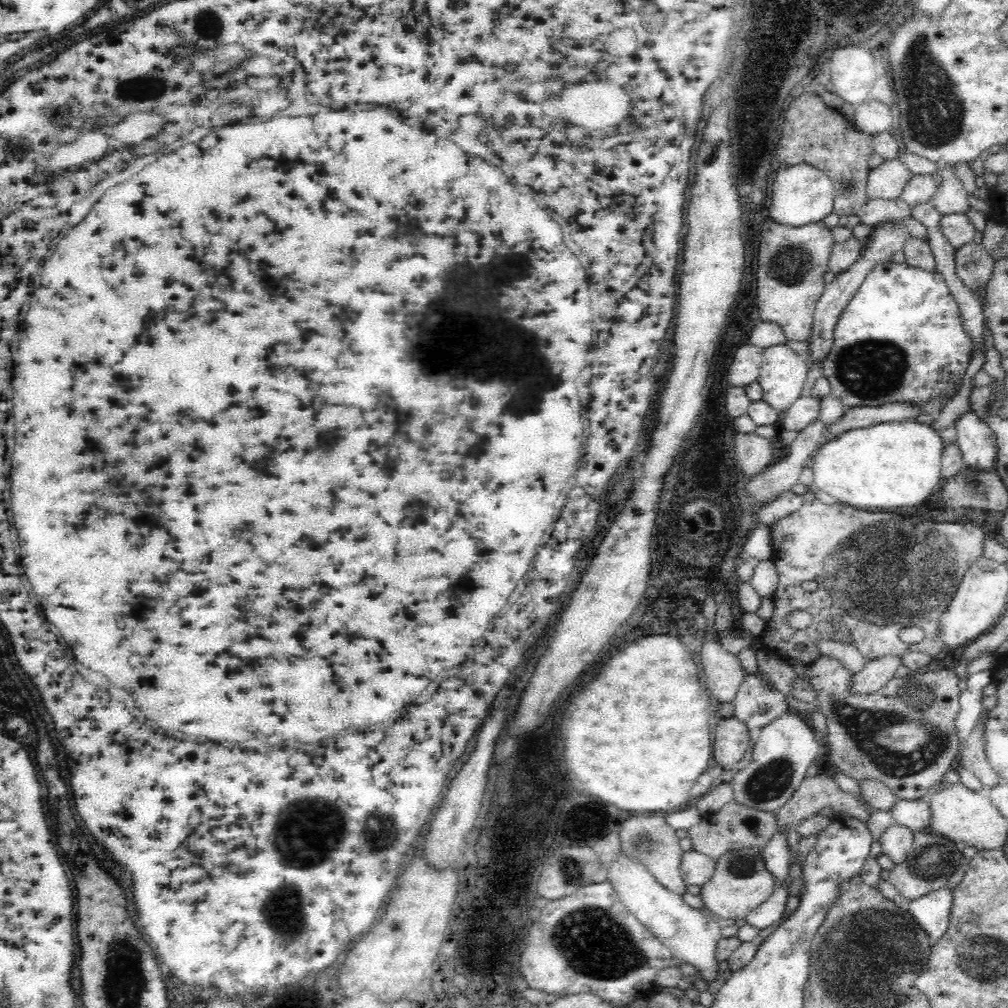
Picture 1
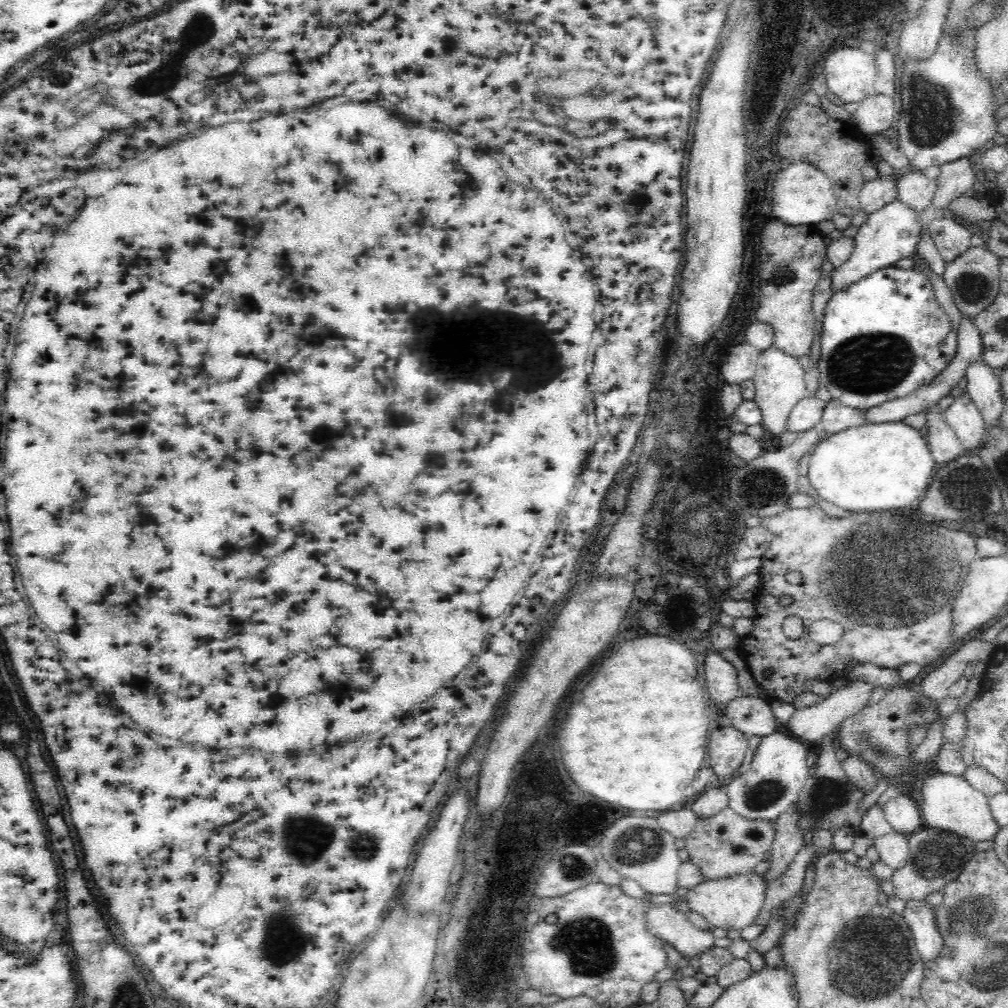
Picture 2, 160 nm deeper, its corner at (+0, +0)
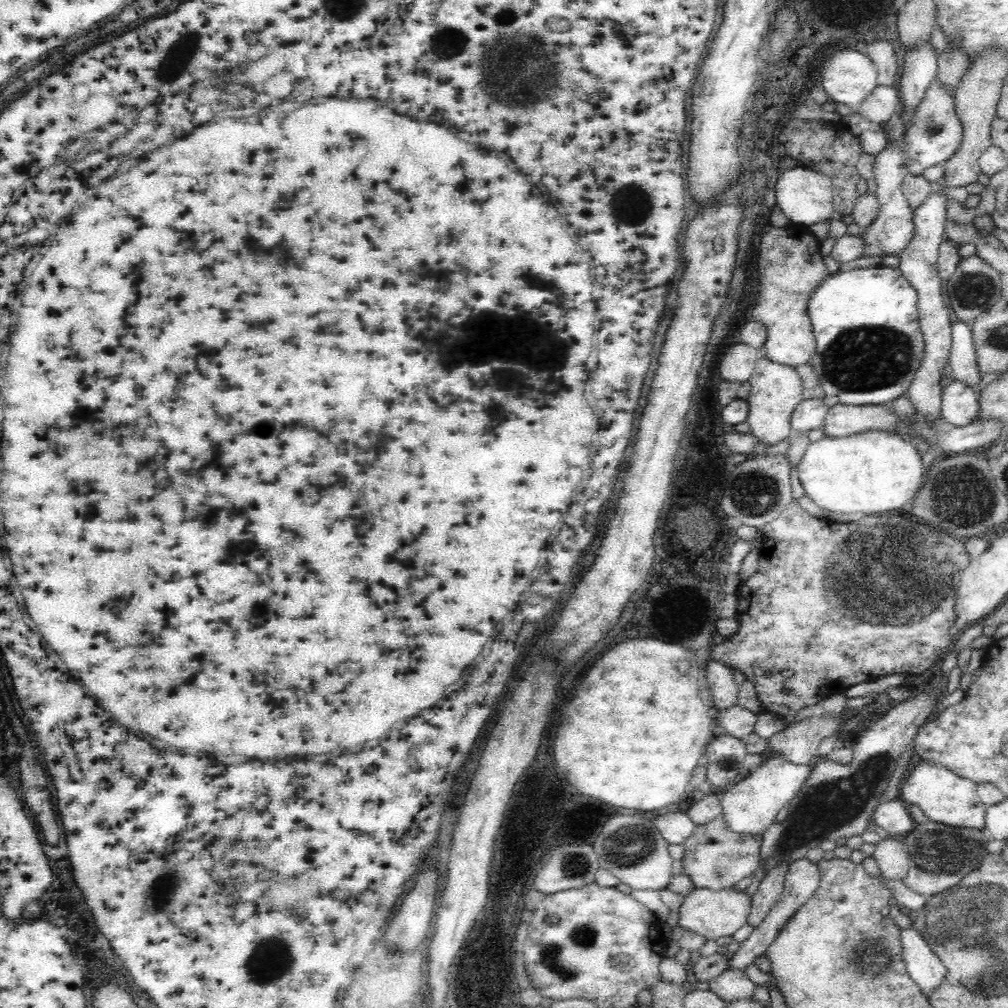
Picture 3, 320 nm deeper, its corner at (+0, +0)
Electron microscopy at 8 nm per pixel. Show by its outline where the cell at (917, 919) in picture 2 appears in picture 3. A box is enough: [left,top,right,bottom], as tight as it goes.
[901,929,947,998]

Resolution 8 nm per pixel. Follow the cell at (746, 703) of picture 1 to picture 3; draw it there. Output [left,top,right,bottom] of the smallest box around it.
[713,704,757,739]

